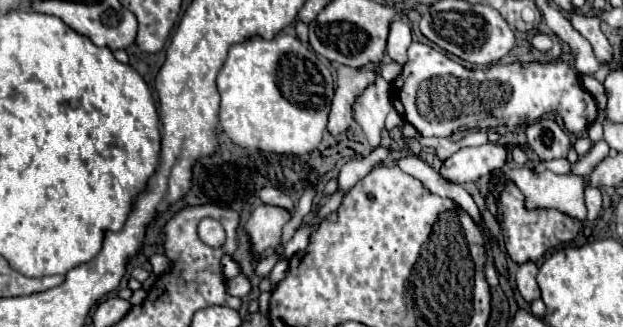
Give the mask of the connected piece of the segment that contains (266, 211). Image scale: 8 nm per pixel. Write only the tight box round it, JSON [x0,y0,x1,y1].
[244,205,290,259]

